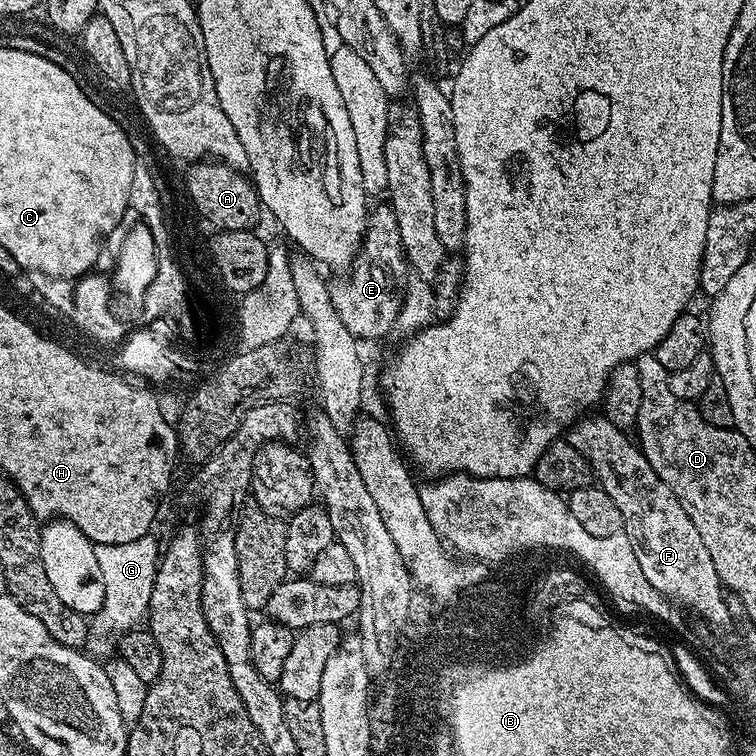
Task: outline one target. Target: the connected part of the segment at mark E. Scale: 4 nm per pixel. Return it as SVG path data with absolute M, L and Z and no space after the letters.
M384 202L377 208L375 205L371 209L368 217L368 228L364 231L364 243L360 245L356 263L352 265L345 276L348 276L345 280L340 280L337 284L331 285L332 301L334 302L334 310L338 310L338 318L342 318L346 330L350 330L350 334L354 334L357 340L361 342L382 339L395 326L400 311L405 311L404 293L410 279L408 259L404 257L402 238L398 234L398 218L394 214L391 203Z

